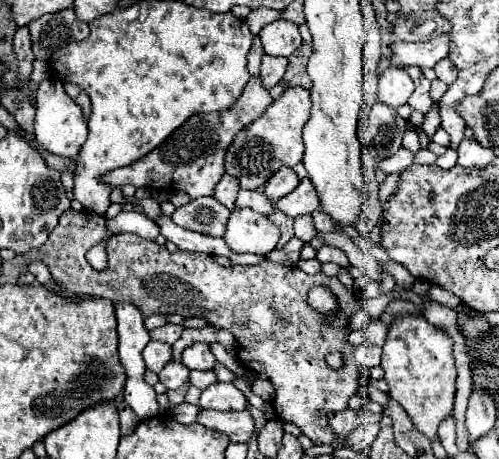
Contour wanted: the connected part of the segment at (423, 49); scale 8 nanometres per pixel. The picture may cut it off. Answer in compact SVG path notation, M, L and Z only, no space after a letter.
M447 33L433 37L429 41L417 41L417 43L409 43L391 35L391 65L401 67L401 69L433 67L439 59L447 57L447 53L449 53Z

